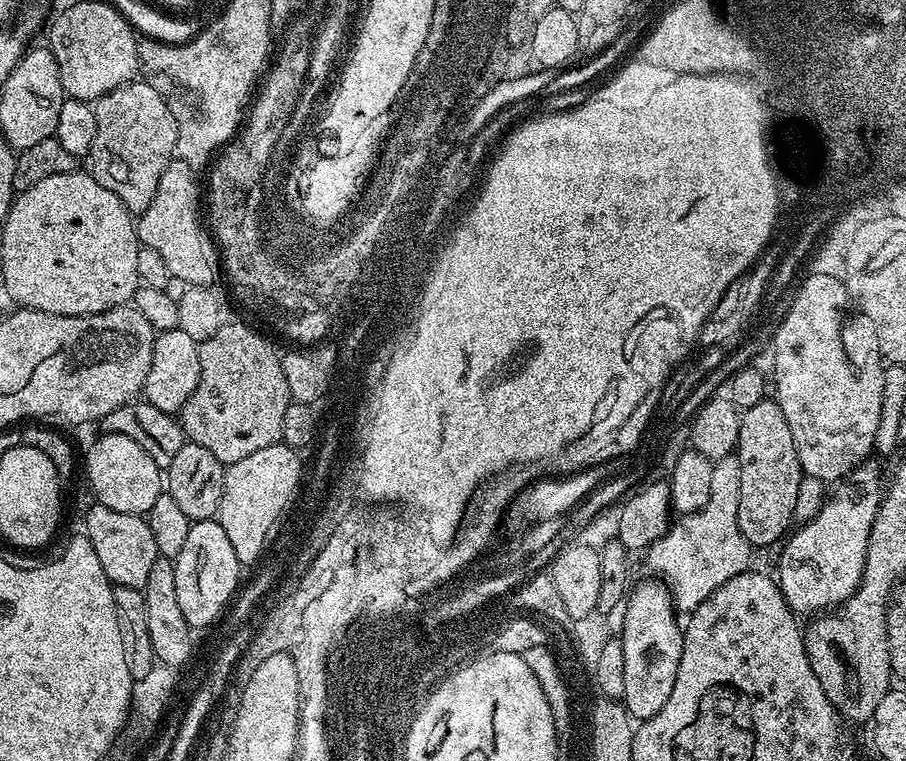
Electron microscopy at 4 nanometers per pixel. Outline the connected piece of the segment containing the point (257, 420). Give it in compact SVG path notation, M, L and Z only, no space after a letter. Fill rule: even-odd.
M226 322L218 330L218 334L214 334L210 338L206 338L200 344L200 377L198 378L198 386L194 390L194 394L190 394L190 398L186 398L186 402L180 407L178 419L180 427L184 429L185 437L191 443L198 446L206 446L206 450L210 450L210 454L214 454L214 458L218 458L218 462L222 462L225 466L234 462L242 462L242 458L246 458L249 454L254 454L254 450L266 450L266 446L274 446L282 441L282 417L286 414L286 406L293 403L292 391L290 386L286 386L286 374L282 370L282 356L278 351L268 345L268 340L264 336L259 336L252 328L247 328L244 324L232 324Z

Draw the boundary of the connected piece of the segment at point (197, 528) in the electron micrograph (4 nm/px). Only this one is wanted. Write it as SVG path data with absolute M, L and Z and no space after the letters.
M219 519L195 521L186 537L186 543L174 561L178 606L182 606L182 615L192 629L200 630L214 623L220 611L229 607L242 584L240 571L242 565L238 554L234 554L234 546L230 546L230 538L226 538L226 530L222 530Z

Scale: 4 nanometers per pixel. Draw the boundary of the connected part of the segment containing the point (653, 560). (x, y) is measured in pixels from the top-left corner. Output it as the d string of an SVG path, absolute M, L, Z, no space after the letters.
M736 455L715 461L710 474L710 499L706 502L706 506L702 506L702 510L689 516L680 516L664 536L646 549L648 568L652 571L649 573L668 585L668 591L672 594L672 603L681 613L691 614L698 605L706 602L706 598L710 598L710 594L714 594L714 590L718 590L718 586L722 586L722 582L730 582L734 574L749 571L751 564L748 563L752 560L754 549L746 542L742 530L738 530L738 502L741 498L742 466L738 466Z

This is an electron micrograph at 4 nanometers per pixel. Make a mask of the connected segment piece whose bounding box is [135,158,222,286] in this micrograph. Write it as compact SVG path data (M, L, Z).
M173 158L162 171L162 178L158 181L158 188L154 191L154 198L150 206L138 216L135 221L136 238L143 247L155 250L166 262L166 270L169 276L182 278L190 286L202 286L203 284L215 285L216 279L222 276L222 257L216 247L216 241L212 239L205 221L202 219L202 184L196 181L197 169L186 166L178 158Z

